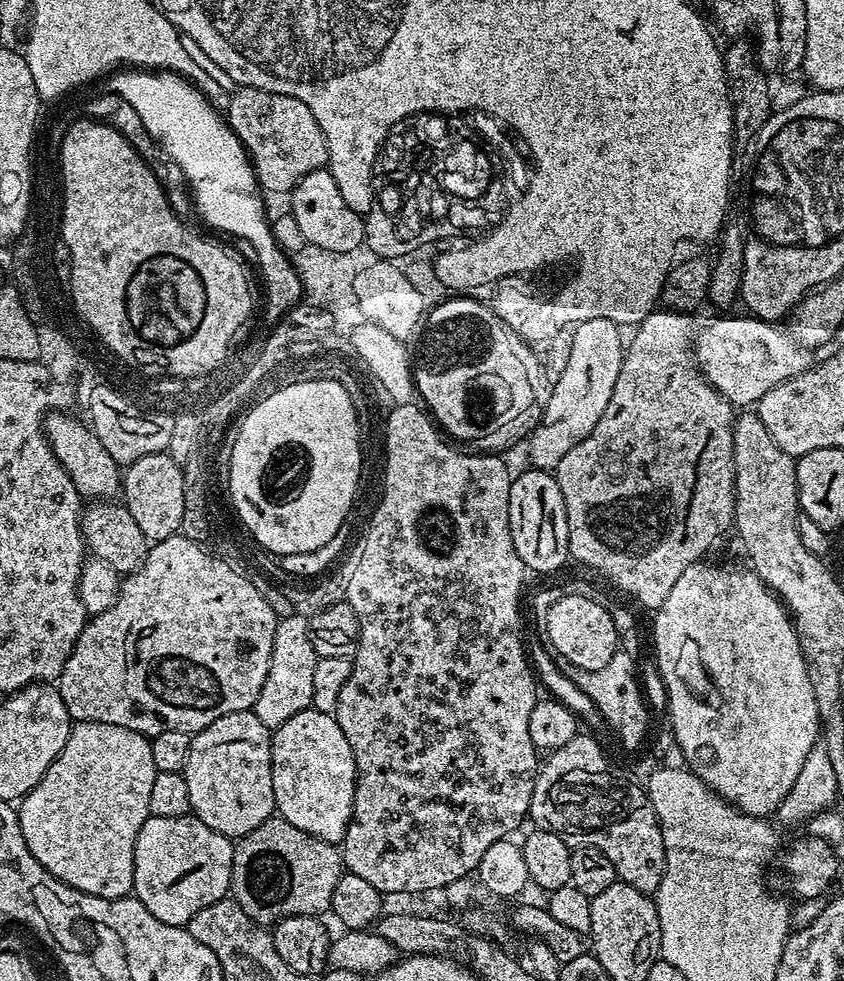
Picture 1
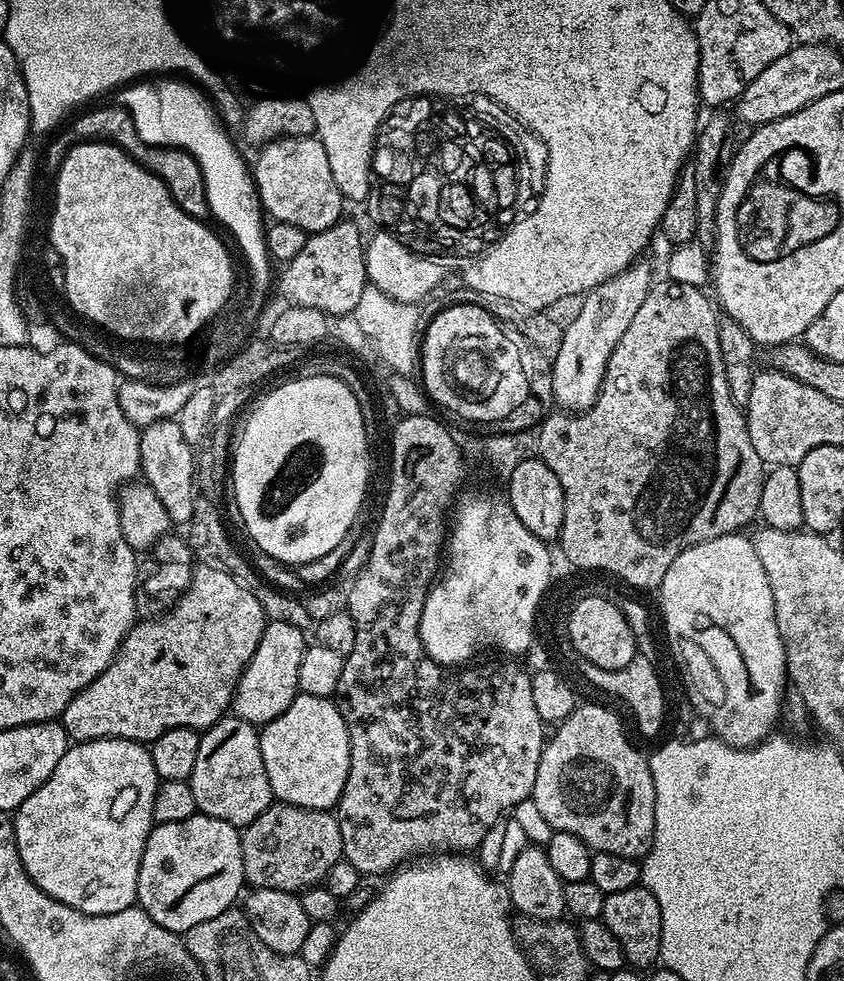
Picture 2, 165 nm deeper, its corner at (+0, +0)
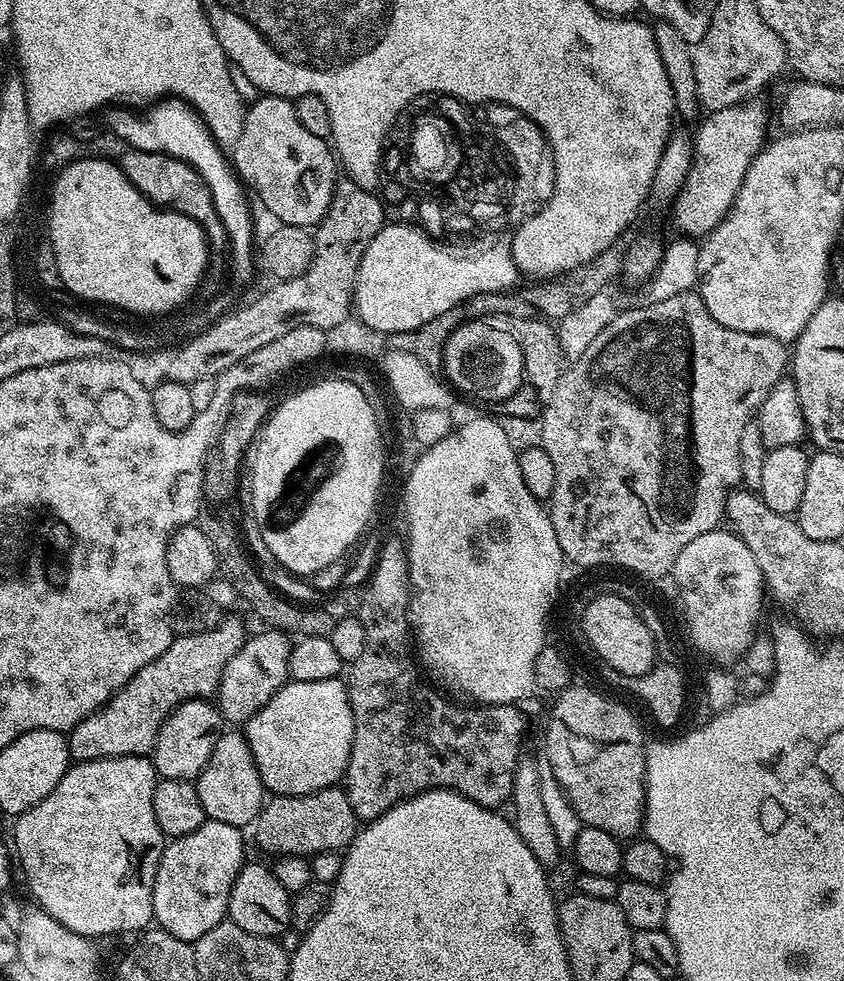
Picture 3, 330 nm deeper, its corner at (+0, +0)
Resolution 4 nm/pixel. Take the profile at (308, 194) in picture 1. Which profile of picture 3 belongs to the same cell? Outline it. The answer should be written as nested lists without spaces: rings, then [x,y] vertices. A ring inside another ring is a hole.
[[[261,95],[247,105],[242,135],[230,150],[234,171],[249,189],[256,191],[263,211],[278,214],[282,222],[311,229],[328,212],[338,183],[338,161],[329,141],[310,134],[298,122],[295,103],[287,96]]]

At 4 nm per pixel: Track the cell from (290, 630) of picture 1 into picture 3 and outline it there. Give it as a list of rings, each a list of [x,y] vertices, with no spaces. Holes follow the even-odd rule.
[[[260,630],[257,636],[249,635],[245,639],[244,645],[236,651],[234,658],[230,658],[230,662],[226,662],[226,670],[222,670],[222,678],[220,685],[216,688],[215,699],[218,701],[220,715],[225,721],[228,720],[229,725],[243,726],[254,714],[258,714],[258,710],[262,710],[262,706],[266,706],[266,702],[270,702],[270,698],[274,698],[274,694],[278,694],[278,690],[289,683],[288,663],[290,662],[290,650],[292,649],[292,640],[285,633],[273,630]]]

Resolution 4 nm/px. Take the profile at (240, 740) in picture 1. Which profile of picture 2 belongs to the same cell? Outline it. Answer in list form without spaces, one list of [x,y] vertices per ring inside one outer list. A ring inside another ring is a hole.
[[[228,714],[207,729],[200,737],[198,762],[194,762],[190,783],[197,813],[230,822],[241,830],[254,822],[274,800],[270,778],[266,778],[266,762],[262,762],[257,725]]]

